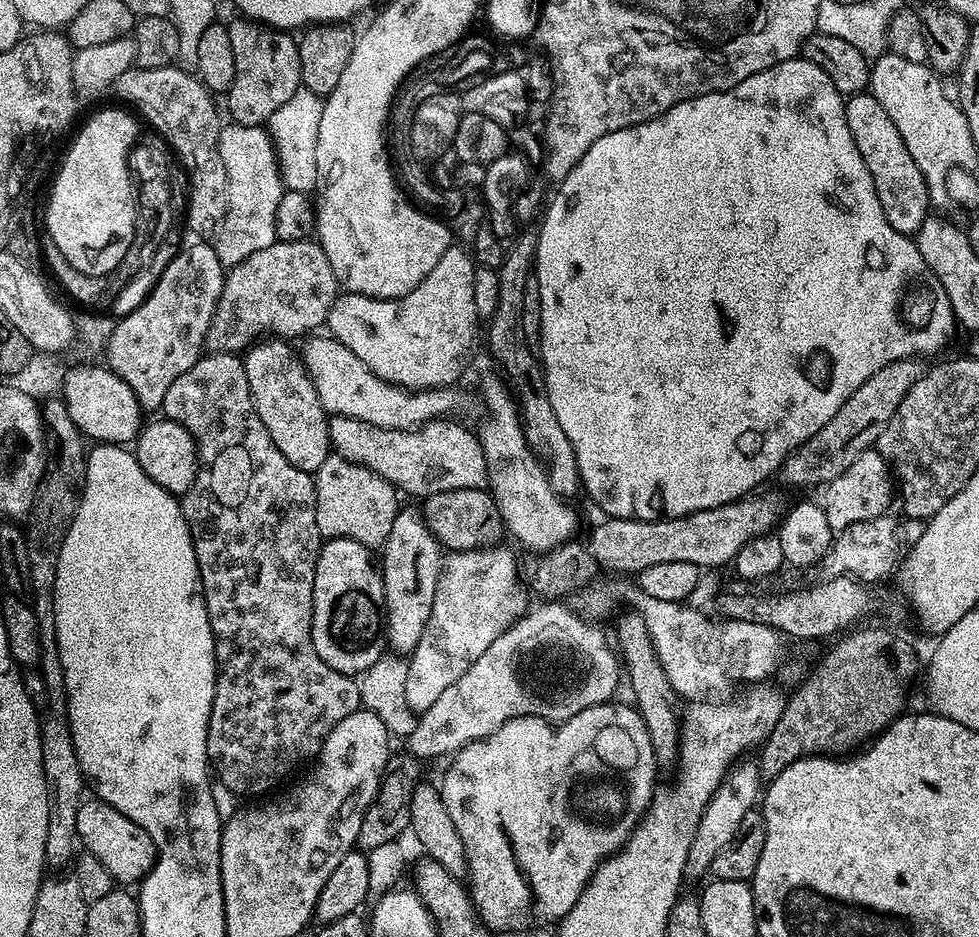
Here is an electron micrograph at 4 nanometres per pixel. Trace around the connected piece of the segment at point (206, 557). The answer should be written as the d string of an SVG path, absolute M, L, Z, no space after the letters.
M208 352L201 355L200 359L194 362L194 366L190 366L190 370L186 370L186 374L178 374L178 378L174 378L170 390L166 390L162 412L167 419L184 424L186 430L190 430L190 434L196 439L196 457L200 460L194 482L190 486L190 490L182 497L182 507L192 535L200 581L204 587L204 601L216 643L218 671L214 702L210 710L210 722L206 734L208 763L215 779L225 783L237 797L252 796L248 798L256 798L259 797L256 796L259 792L268 792L279 780L286 779L299 764L307 765L309 762L315 761L317 754L322 750L322 742L326 742L330 730L334 730L334 726L338 726L338 722L342 722L342 718L346 718L346 714L354 714L361 707L359 683L353 677L326 666L326 662L322 662L322 658L318 658L312 641L314 574L322 543L316 517L316 482L313 473L298 470L298 466L286 462L286 454L282 454L282 450L278 450L278 446L274 446L266 426L262 426L262 418L258 418L258 414L252 411L252 395L250 386L246 382L244 362L237 353Z

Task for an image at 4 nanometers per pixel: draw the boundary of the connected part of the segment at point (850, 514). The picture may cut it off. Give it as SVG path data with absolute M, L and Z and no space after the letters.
M869 450L858 454L848 469L842 470L838 478L823 485L824 500L822 507L826 514L826 522L830 522L833 533L841 532L846 526L854 526L854 522L866 522L870 518L878 518L889 511L894 504L894 477L891 468L882 458L882 454Z

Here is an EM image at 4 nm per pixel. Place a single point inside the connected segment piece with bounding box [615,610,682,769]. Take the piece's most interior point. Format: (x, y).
(654, 695)

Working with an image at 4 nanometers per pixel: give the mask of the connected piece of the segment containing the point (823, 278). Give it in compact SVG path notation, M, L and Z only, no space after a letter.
M793 58L786 62L778 62L770 66L770 70L762 70L758 74L750 74L746 82L738 82L725 92L711 92L695 96L689 100L678 102L670 110L666 110L660 116L654 117L641 124L635 124L622 130L614 130L586 154L566 174L564 180L559 181L556 197L548 204L544 212L544 221L538 227L536 237L536 266L534 278L538 282L538 294L540 295L540 313L542 314L542 334L538 359L544 370L544 381L550 398L550 406L554 406L554 415L558 418L558 426L570 438L570 446L574 446L574 458L578 462L580 471L580 483L583 491L604 511L605 517L614 520L669 520L685 516L698 510L710 510L714 506L729 504L735 500L743 500L745 496L755 493L756 488L763 480L768 480L777 475L781 464L795 448L801 448L807 440L814 438L838 410L882 366L890 366L890 362L898 362L902 358L927 357L927 352L936 352L944 348L952 340L952 335L958 329L958 321L954 310L950 306L950 298L946 298L946 290L940 288L940 283L935 274L926 266L922 254L918 250L915 239L911 236L903 236L890 222L886 222L886 214L882 214L882 202L878 202L878 190L874 190L874 178L870 178L870 170L866 170L866 162L862 162L862 154L858 154L858 146L854 146L854 138L850 134L850 126L846 126L846 110L844 109L845 97L830 82L819 66L814 62L803 58Z

